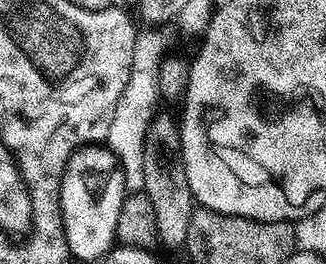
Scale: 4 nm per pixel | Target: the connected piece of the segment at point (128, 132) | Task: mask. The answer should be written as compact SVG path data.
M147 28L140 29L135 35L133 48L133 68L129 76L129 84L125 84L125 92L121 92L121 100L117 100L117 112L113 112L113 124L109 124L109 136L106 145L119 158L123 168L123 179L128 191L139 192L143 189L142 162L145 160L145 132L155 118L159 97L159 66L164 62L161 52L149 52L149 36Z

